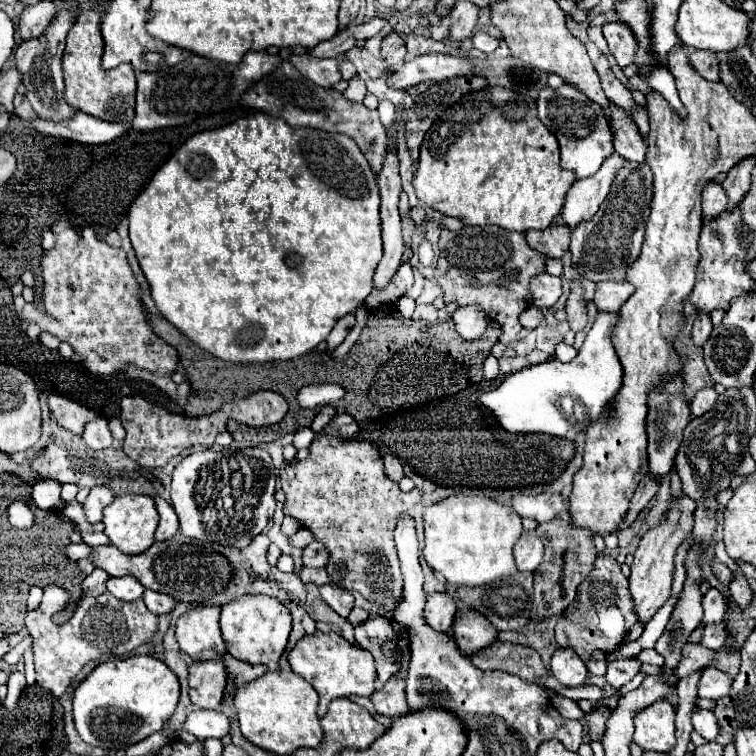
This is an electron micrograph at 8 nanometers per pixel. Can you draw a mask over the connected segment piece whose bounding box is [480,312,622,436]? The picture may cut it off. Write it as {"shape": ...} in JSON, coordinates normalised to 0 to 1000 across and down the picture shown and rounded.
{"shape":[[[791,413],[786,431],[757,479],[743,481],[738,476],[722,476],[677,492],[656,516],[635,524],[638,537],[648,540],[661,563],[672,571],[722,571],[733,577],[775,571],[783,553],[791,558],[807,542],[807,534],[823,511],[823,484],[807,452],[812,429],[815,415]]]}

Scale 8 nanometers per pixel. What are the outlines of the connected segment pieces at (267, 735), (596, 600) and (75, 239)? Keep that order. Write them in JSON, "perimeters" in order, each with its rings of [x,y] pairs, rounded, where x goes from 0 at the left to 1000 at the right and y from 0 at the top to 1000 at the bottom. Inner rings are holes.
{"perimeters":[[[[354,886],[341,899],[315,910],[310,921],[317,966],[341,989],[362,997],[389,997],[394,989],[418,989],[429,979],[429,966],[418,944],[421,915],[386,886]]],[[[791,735],[783,757],[765,775],[759,799],[749,804],[735,825],[735,849],[749,857],[757,854],[770,873],[780,873],[788,860],[807,865],[825,852],[825,844],[844,817],[839,815],[839,794],[833,794],[831,765],[820,757],[820,746],[810,735]]],[[[87,291],[69,299],[74,310],[71,331],[61,333],[56,344],[58,365],[58,407],[61,413],[82,426],[90,439],[90,452],[108,471],[111,484],[124,495],[153,495],[167,481],[183,481],[183,487],[201,489],[206,495],[225,495],[235,484],[235,466],[230,458],[209,447],[188,407],[188,381],[169,349],[161,328],[148,328],[138,317],[130,317],[122,302],[95,302]]]]}

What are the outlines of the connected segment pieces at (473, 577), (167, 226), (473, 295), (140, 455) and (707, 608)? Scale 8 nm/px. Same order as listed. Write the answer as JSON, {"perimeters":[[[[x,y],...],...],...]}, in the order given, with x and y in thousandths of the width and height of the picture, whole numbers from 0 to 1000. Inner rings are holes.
{"perimeters":[[[[595,656],[561,675],[561,738],[595,772],[638,775],[685,759],[677,725],[690,706],[688,683],[648,659]]],[[[339,148],[302,167],[251,180],[204,230],[193,251],[175,267],[169,278],[169,294],[175,325],[180,339],[185,339],[185,352],[198,373],[201,394],[209,410],[254,452],[286,474],[304,479],[352,479],[386,476],[392,471],[407,468],[431,450],[450,421],[468,413],[492,386],[492,362],[505,341],[500,272],[503,257],[495,228],[489,225],[484,209],[466,183],[455,177],[431,177],[413,169],[386,169],[373,156],[357,153],[352,148]]],[[[616,299],[606,307],[582,307],[582,341],[577,370],[587,384],[587,399],[619,405],[632,402],[648,423],[664,434],[661,455],[675,455],[690,437],[688,415],[701,405],[701,370],[722,360],[722,341],[696,323],[693,307],[675,307],[659,299]]],[[[167,524],[159,532],[159,558],[167,569],[164,579],[164,598],[183,616],[188,619],[214,619],[220,616],[230,603],[241,601],[243,595],[254,590],[280,590],[288,571],[299,569],[299,550],[294,542],[267,550],[267,553],[251,553],[241,548],[222,545],[217,540],[204,537],[190,524]]],[[[939,778],[931,786],[929,802],[931,802],[931,817],[929,817],[931,828],[958,820],[958,815],[960,815],[960,788],[950,778]]]]}

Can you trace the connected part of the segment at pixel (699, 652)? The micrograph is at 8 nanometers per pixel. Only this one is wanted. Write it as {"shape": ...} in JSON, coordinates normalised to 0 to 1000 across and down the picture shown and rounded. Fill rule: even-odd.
{"shape":[[[907,852],[907,857],[902,860],[902,873],[897,878],[897,894],[907,897],[918,889],[929,889],[934,881],[939,881],[939,876],[944,876],[950,868],[947,860],[939,860],[934,854],[923,852]]]}

